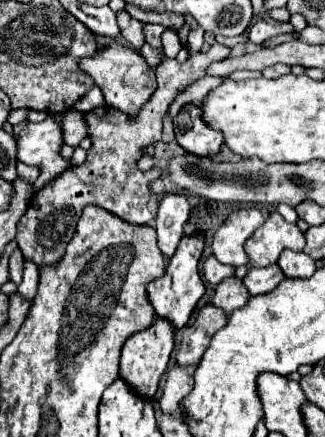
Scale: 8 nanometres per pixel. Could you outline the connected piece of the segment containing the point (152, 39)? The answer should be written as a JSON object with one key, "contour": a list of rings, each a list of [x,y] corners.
{"contour":[[[145,23],[145,25],[143,25],[143,33],[145,33],[145,37],[147,37],[147,43],[149,43],[153,49],[161,51],[161,53],[163,53],[163,47],[161,47],[161,33],[163,33],[163,29],[165,29],[165,27],[153,25],[153,23]]]}

